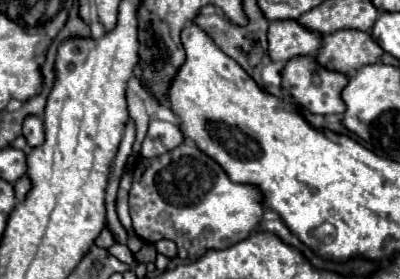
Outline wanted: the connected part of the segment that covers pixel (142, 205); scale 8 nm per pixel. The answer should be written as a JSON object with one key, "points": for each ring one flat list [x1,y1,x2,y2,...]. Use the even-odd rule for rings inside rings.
{"points":[[180,144,152,160,138,160,130,190,130,218,136,236,144,242,172,240,182,260,198,260,208,250,224,250,260,224,262,194,256,186,236,184,196,146]]}

